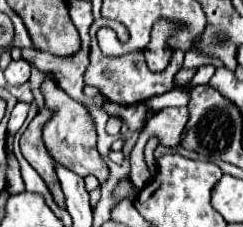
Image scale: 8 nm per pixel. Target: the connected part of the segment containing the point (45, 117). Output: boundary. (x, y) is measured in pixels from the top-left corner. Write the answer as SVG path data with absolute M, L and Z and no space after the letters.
M42 108L34 118L32 122L28 124L28 128L24 130L22 138L20 138L20 150L22 150L22 156L28 160L28 164L42 176L42 180L48 184L54 200L58 206L64 208L64 194L60 190L60 182L58 182L58 176L54 174L54 160L52 156L48 154L48 150L44 148L44 142L42 142L42 126L52 118L52 110L50 108Z

